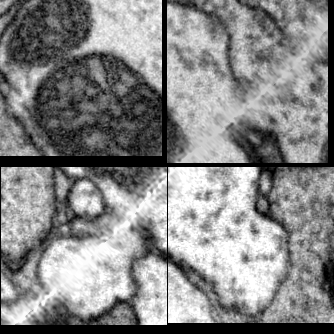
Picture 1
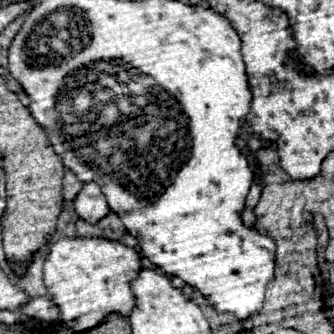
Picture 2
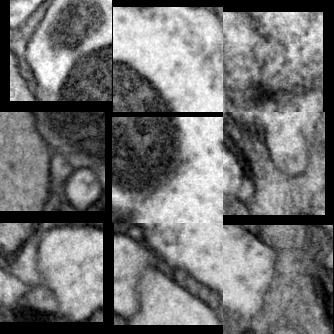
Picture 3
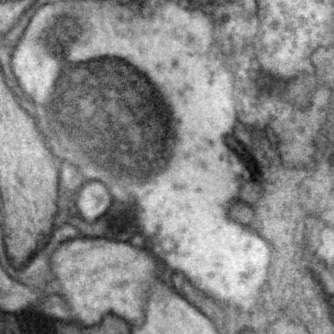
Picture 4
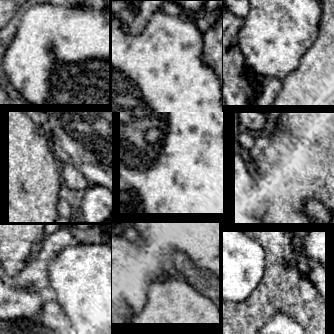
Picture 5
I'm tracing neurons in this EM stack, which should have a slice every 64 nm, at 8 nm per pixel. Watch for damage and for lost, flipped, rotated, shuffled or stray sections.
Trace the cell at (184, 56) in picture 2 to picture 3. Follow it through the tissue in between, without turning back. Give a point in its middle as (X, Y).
(146, 106)

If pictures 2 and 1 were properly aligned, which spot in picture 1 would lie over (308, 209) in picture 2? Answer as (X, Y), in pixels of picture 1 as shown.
(319, 197)

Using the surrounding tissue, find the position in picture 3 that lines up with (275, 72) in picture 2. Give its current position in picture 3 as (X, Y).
(261, 85)

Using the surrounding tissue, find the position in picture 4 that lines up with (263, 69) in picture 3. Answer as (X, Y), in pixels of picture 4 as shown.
(273, 58)

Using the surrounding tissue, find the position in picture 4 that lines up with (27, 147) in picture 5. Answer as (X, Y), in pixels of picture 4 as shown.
(24, 142)

